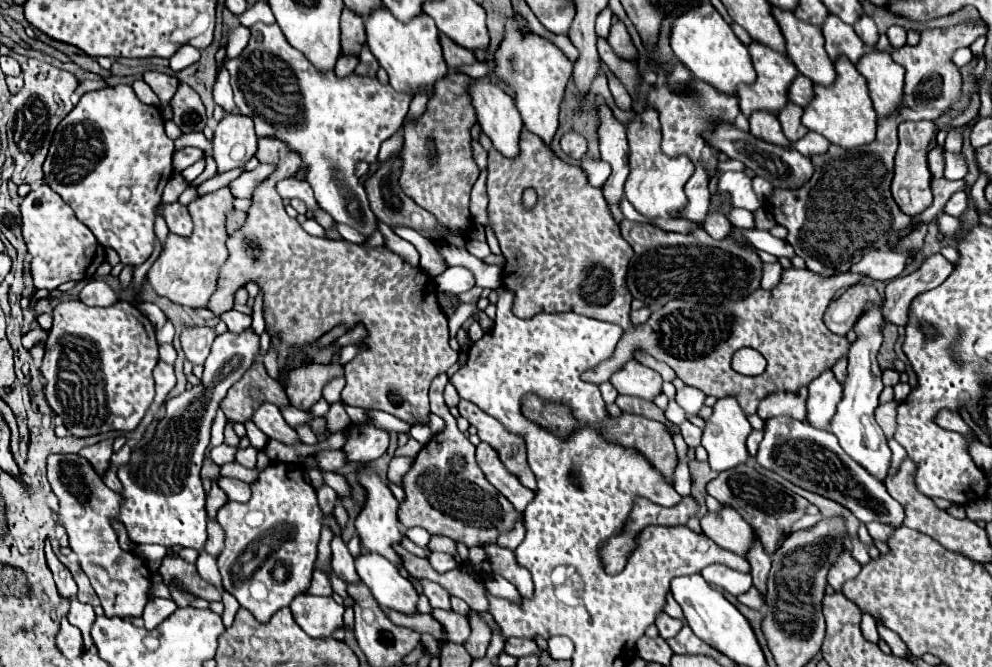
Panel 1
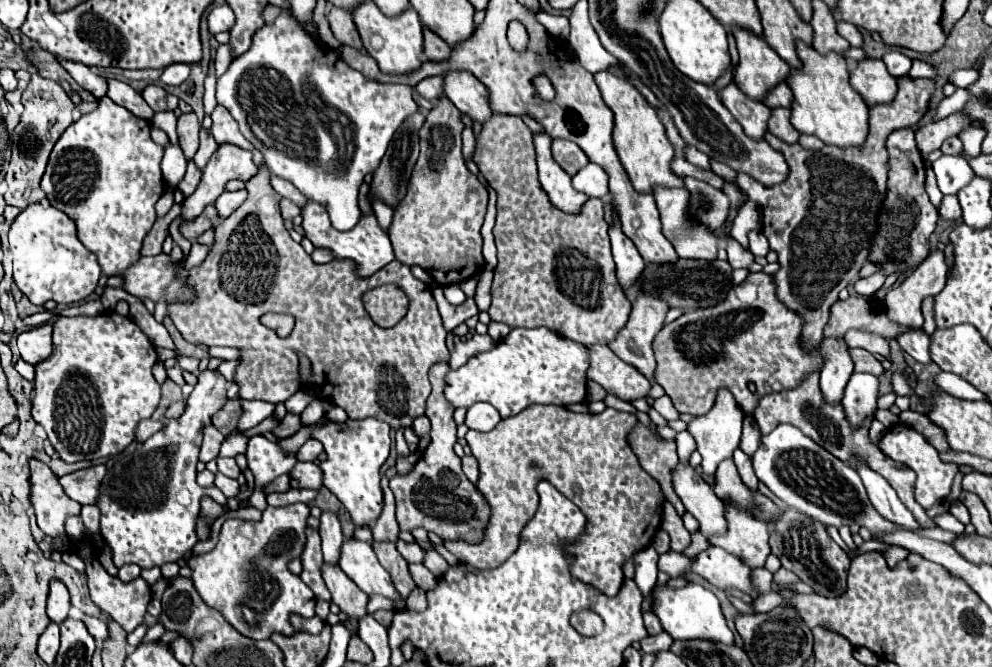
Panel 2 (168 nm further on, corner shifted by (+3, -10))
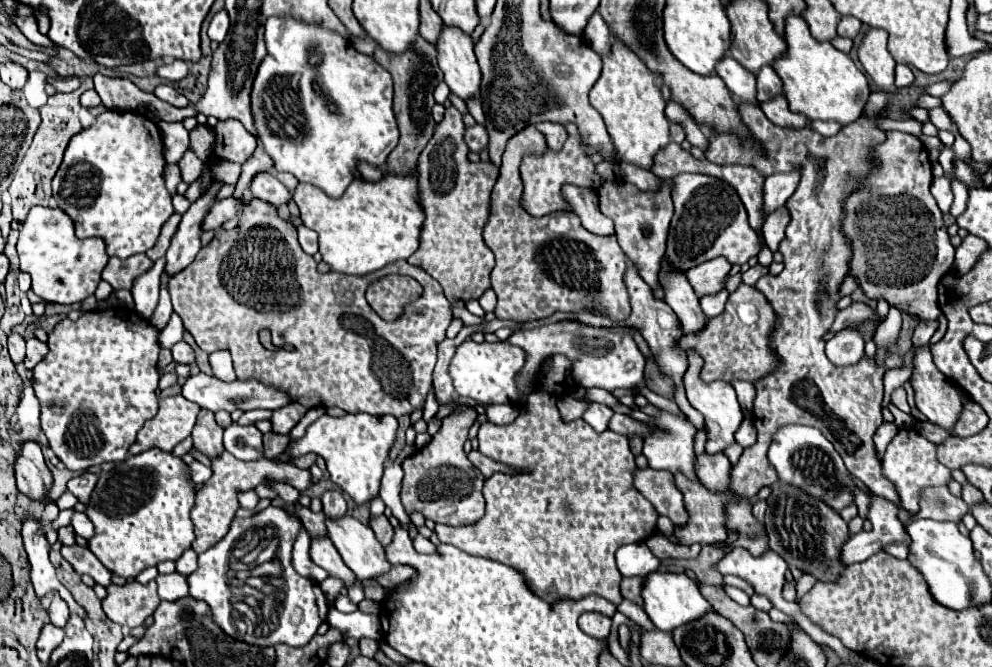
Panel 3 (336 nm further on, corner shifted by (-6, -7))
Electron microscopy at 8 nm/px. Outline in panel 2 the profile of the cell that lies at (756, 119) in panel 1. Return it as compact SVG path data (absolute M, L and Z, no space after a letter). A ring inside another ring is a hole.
M736 84L726 86L726 90L722 92L722 102L730 110L730 114L738 120L738 124L744 128L746 136L750 136L752 140L764 138L768 130L768 118L772 112L770 108L766 108L766 104L746 98L736 88Z

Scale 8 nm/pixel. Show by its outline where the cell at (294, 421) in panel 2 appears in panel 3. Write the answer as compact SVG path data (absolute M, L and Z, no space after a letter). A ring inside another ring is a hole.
M265 433L263 435L263 455L269 459L277 457L287 447L287 441L289 441L287 437L281 437L277 433Z

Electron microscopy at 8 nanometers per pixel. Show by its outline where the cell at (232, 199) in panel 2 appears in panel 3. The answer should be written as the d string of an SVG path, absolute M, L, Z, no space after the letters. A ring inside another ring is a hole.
M233 197L223 199L223 201L217 201L217 203L213 203L213 205L211 205L209 213L205 215L201 229L203 229L203 231L209 231L209 229L211 229L211 231L215 231L215 229L219 229L225 221L229 221L229 219L237 217L237 213L239 213L239 211L241 211L241 203L239 203L239 201L235 201Z

